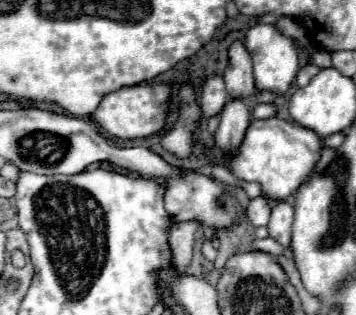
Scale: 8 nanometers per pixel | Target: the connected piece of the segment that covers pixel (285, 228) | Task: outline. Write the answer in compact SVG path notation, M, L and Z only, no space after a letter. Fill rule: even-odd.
M286 200L276 202L276 206L272 208L272 214L270 214L268 232L270 232L270 236L272 236L276 242L280 242L282 246L284 246L284 244L290 244L292 214L294 214L294 208L292 208Z

